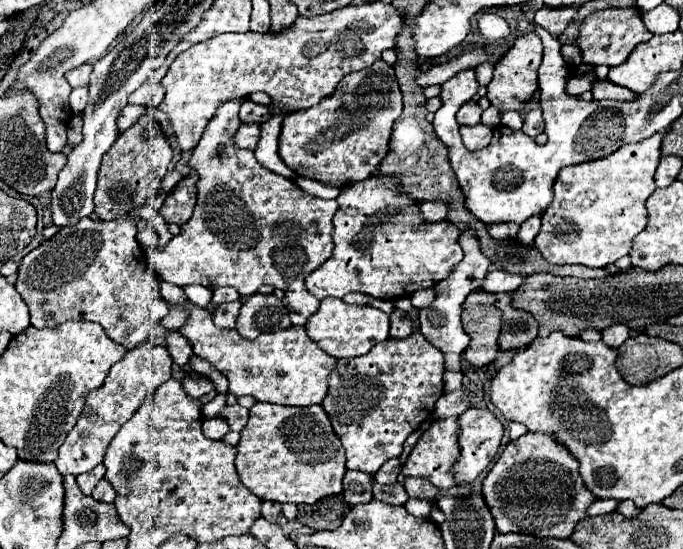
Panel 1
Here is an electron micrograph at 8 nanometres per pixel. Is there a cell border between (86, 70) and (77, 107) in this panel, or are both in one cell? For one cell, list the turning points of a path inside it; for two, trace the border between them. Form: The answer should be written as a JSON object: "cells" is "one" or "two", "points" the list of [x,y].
{"cells":"two","points":[[73,89],[89,86]]}

